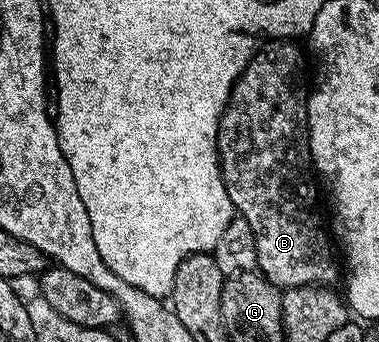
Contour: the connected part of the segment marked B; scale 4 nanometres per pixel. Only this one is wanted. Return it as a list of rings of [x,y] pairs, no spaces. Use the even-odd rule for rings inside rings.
[[[274,43],[271,49],[259,48],[246,69],[234,82],[230,101],[218,124],[218,159],[222,162],[222,178],[234,211],[252,227],[257,272],[280,291],[305,285],[329,286],[338,277],[334,249],[318,210],[318,185],[310,159],[308,127],[308,81],[306,61],[294,43]]]

